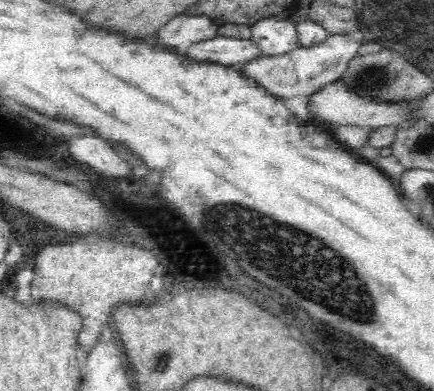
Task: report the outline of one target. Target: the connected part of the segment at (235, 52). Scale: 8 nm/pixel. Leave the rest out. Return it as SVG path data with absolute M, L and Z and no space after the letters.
M217 35L212 39L194 43L186 51L197 61L212 61L220 65L234 66L240 70L244 64L264 56L257 43L251 39L241 39Z

